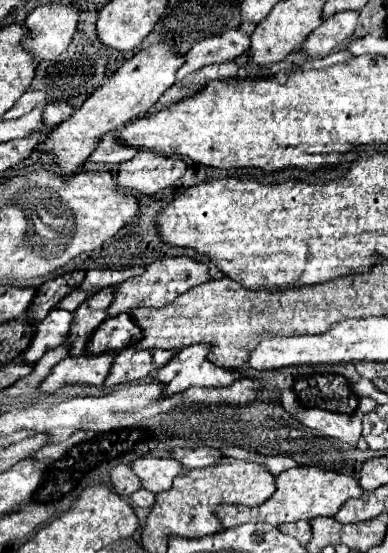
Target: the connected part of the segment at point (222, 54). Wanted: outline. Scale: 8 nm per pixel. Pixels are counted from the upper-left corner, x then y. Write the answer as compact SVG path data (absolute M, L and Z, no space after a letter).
M240 28L228 30L220 36L210 36L194 44L194 48L186 54L186 64L178 70L178 80L184 76L208 66L234 60L250 50L250 36L244 34Z

